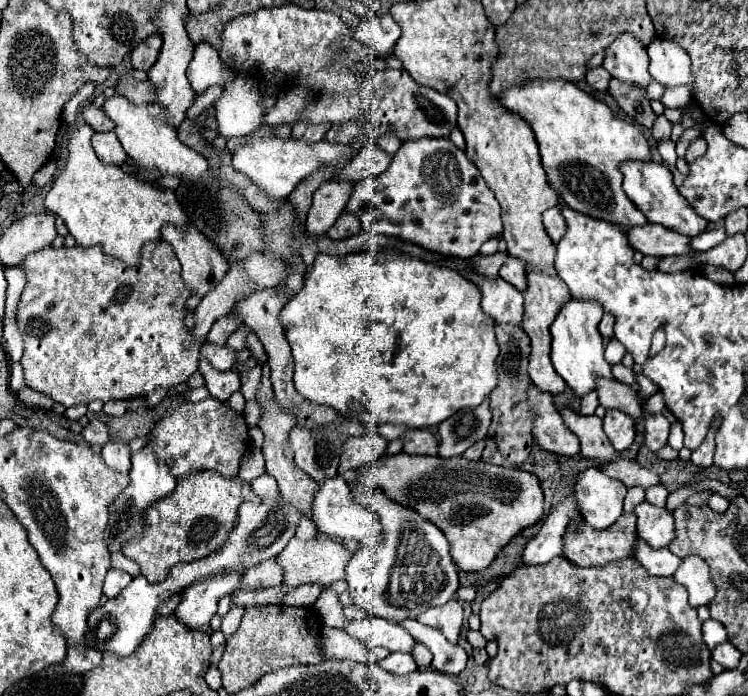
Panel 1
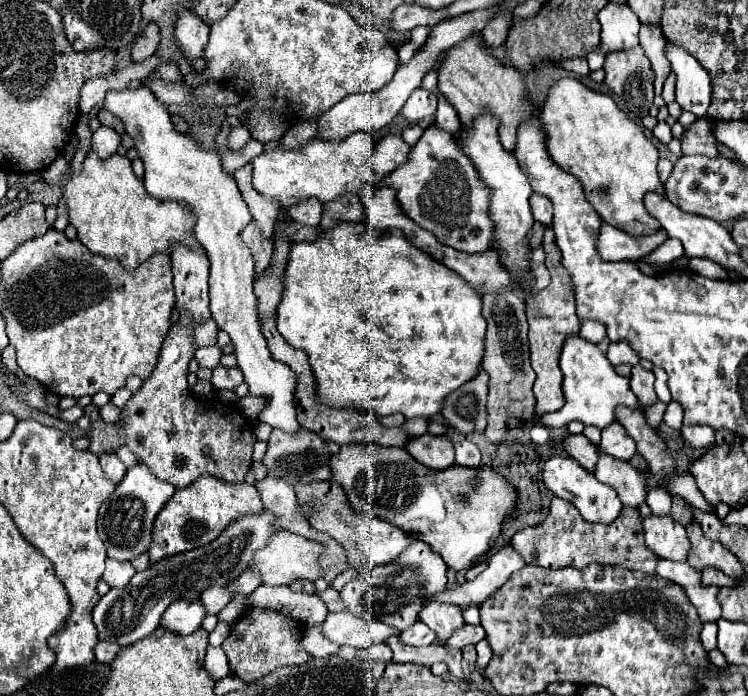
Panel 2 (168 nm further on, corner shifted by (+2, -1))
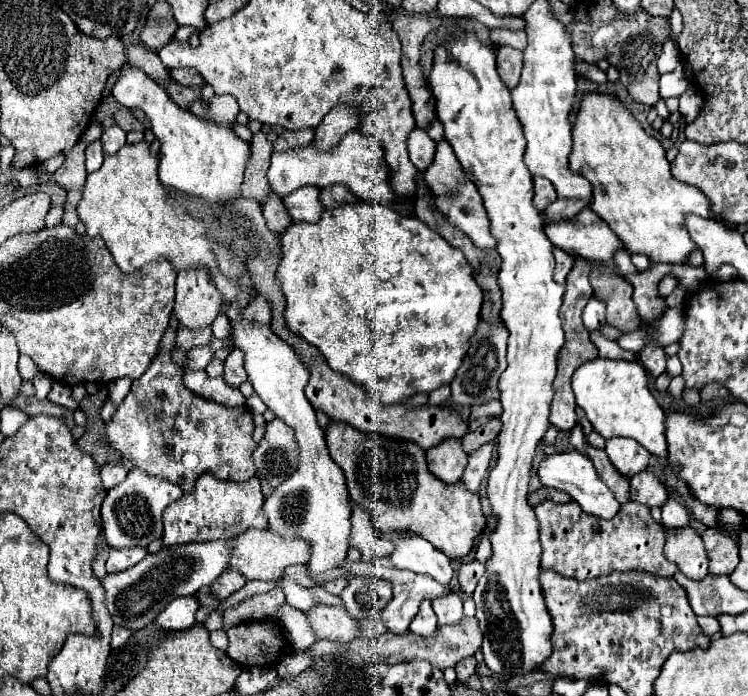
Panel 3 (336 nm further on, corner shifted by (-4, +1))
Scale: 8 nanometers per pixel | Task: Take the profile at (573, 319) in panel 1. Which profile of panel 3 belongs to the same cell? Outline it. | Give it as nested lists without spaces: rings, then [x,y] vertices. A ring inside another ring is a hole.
[[[609,358],[589,360],[575,370],[571,378],[571,388],[575,392],[577,406],[583,408],[587,420],[593,424],[593,430],[599,432],[603,438],[613,436],[633,438],[651,454],[657,456],[667,454],[665,412],[651,394],[647,372],[639,362]]]

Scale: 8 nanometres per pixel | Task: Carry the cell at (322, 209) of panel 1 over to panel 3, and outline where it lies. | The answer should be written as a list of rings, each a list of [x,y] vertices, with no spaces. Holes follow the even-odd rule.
[[[303,186],[301,190],[295,190],[289,194],[289,198],[283,198],[283,204],[295,222],[317,222],[323,212],[319,188],[315,186]]]

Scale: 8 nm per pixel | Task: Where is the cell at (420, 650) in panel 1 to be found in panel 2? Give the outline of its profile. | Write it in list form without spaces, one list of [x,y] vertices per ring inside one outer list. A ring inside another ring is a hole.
[[[417,620],[411,628],[403,630],[399,634],[399,638],[401,638],[403,644],[409,644],[409,646],[429,646],[429,644],[435,642],[437,636],[435,636],[435,632],[427,624]]]

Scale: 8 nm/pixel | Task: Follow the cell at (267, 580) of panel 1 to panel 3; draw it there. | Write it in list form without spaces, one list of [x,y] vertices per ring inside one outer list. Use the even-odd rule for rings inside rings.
[[[227,570],[213,586],[211,586],[211,590],[213,590],[213,594],[217,596],[217,598],[227,598],[227,596],[231,596],[233,592],[237,592],[237,590],[241,590],[243,586],[245,586],[245,576],[241,576],[239,572],[235,572],[235,570]]]

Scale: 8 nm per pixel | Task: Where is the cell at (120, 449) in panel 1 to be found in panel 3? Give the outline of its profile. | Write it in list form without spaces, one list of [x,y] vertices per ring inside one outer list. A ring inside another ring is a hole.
[[[121,462],[105,464],[105,466],[101,468],[101,482],[103,482],[103,486],[109,490],[109,488],[121,484],[121,482],[127,478],[127,474],[129,474],[129,470],[127,470]]]

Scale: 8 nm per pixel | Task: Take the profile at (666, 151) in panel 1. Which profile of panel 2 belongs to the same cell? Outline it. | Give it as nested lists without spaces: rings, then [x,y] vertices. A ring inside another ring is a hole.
[[[659,122],[659,124],[653,128],[653,136],[655,136],[659,142],[669,144],[669,140],[671,140],[671,128],[669,128],[669,124],[667,124],[667,122]]]

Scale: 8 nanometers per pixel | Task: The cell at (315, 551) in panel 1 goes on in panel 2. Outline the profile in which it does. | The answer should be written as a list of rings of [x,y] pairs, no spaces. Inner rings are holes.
[[[277,532],[271,536],[269,544],[265,548],[261,548],[259,552],[255,552],[253,560],[251,560],[251,568],[257,570],[261,574],[263,584],[269,586],[281,586],[281,584],[291,584],[297,578],[307,578],[311,582],[315,582],[321,574],[321,566],[319,566],[319,554],[323,552],[323,546],[315,540],[307,540],[299,534],[293,532]]]

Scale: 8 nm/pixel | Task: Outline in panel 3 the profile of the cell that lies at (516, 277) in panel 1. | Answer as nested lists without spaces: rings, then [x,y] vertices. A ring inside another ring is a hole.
[[[556,248],[553,250],[554,258],[555,258],[555,270],[553,278],[557,282],[557,284],[565,284],[565,278],[567,278],[567,274],[569,274],[569,270],[573,268],[573,258],[565,252],[565,250],[561,250],[561,248]]]

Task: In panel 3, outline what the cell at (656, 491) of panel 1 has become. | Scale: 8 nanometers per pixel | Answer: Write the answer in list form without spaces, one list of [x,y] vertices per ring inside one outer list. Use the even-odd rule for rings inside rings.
[[[667,498],[661,512],[663,512],[663,526],[665,528],[679,528],[679,526],[689,524],[687,508],[683,504],[679,504],[677,500],[673,500],[673,498]]]

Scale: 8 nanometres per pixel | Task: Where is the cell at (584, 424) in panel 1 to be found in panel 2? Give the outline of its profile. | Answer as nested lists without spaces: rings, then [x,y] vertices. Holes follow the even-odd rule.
[[[603,452],[599,454],[595,478],[599,478],[603,484],[613,486],[623,506],[639,508],[647,498],[645,476],[637,468],[633,468],[629,462],[613,460]]]

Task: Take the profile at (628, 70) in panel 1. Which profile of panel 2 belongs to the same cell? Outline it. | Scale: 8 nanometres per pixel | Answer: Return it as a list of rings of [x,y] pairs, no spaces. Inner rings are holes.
[[[607,2],[599,12],[599,22],[603,26],[601,46],[591,54],[587,54],[587,62],[591,70],[599,70],[603,66],[605,54],[615,50],[629,50],[639,44],[637,34],[641,22],[627,4]]]

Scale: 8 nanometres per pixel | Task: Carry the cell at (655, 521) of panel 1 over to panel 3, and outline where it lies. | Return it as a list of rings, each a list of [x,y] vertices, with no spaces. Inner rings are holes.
[[[683,526],[675,530],[665,528],[663,552],[667,560],[675,562],[679,570],[693,580],[701,580],[705,574],[709,574],[701,536],[691,526]]]

